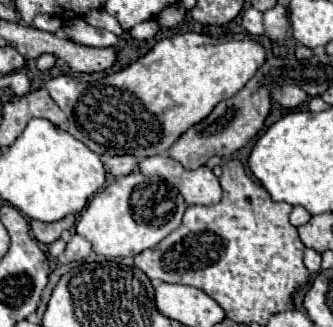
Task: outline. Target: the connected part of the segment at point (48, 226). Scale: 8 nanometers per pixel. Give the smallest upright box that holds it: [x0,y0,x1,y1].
[30,215,74,243]

